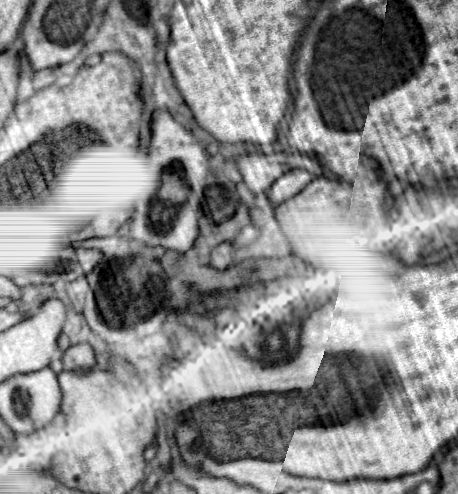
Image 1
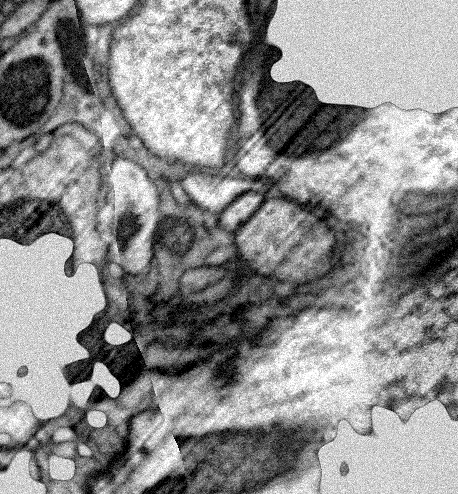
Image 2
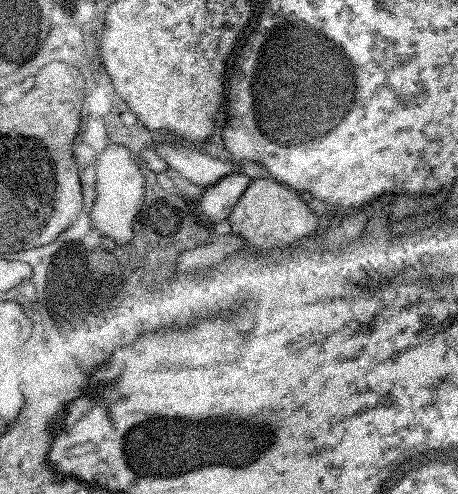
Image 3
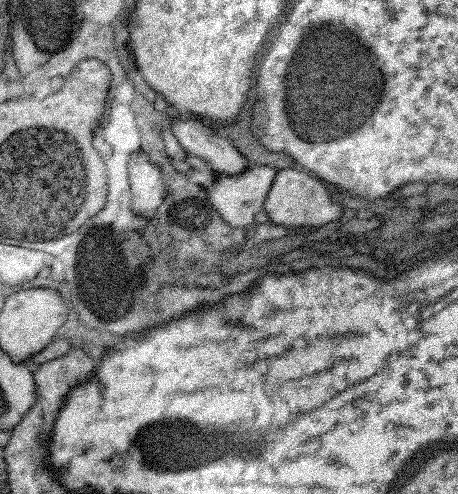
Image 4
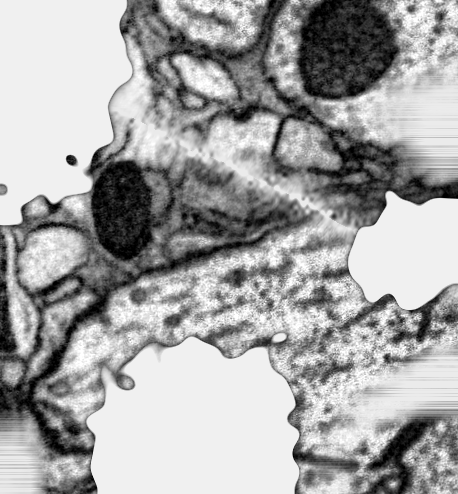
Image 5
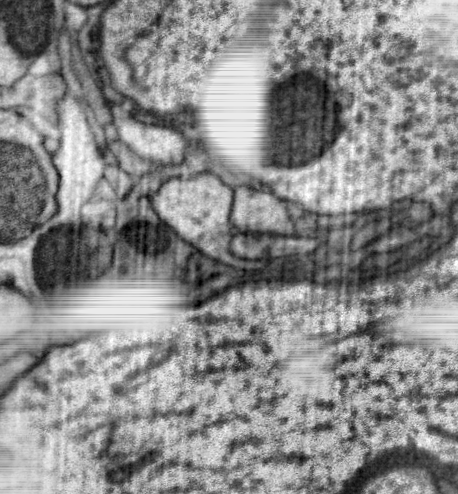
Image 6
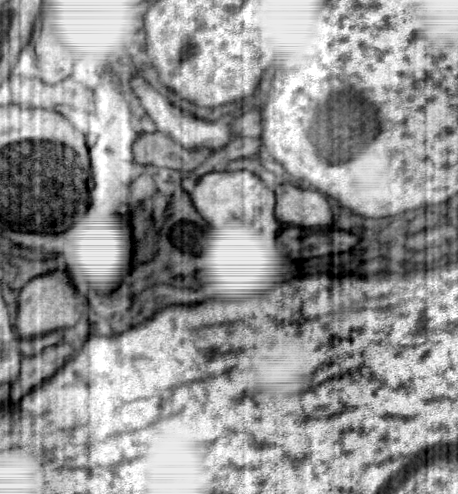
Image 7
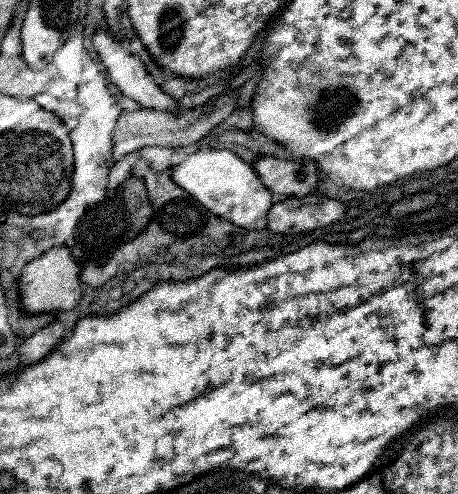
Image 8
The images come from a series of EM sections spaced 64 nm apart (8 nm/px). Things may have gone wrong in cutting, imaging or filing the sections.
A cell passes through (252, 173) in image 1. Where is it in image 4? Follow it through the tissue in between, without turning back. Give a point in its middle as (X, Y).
(193, 135)

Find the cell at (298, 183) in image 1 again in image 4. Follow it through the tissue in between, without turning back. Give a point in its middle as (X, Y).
(238, 199)

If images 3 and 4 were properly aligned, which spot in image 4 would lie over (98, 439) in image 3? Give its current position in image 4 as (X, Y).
(114, 437)

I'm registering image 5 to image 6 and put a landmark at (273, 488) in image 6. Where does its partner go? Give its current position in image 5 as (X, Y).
(328, 424)

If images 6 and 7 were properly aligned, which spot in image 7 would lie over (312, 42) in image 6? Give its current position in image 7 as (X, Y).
(358, 43)

